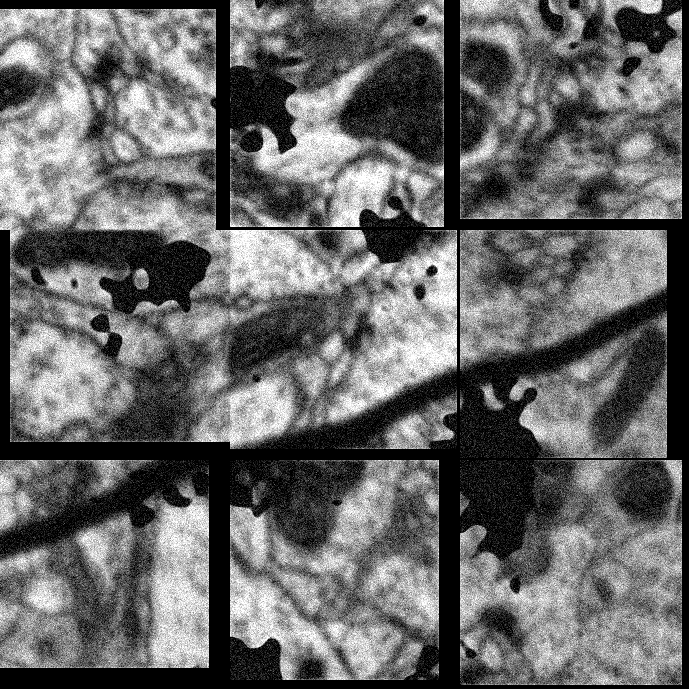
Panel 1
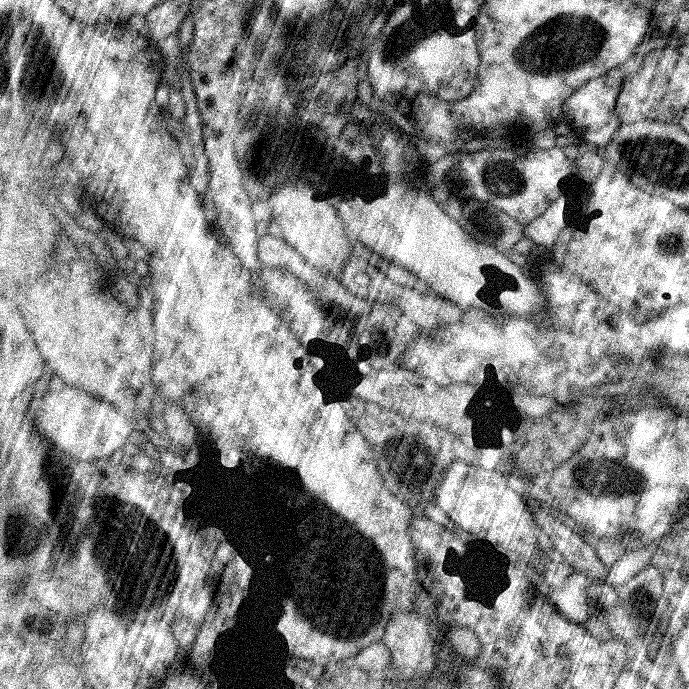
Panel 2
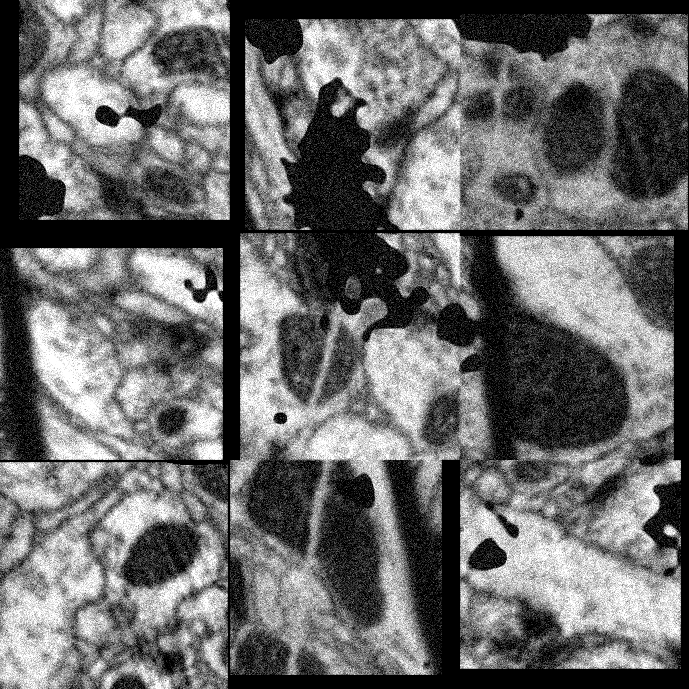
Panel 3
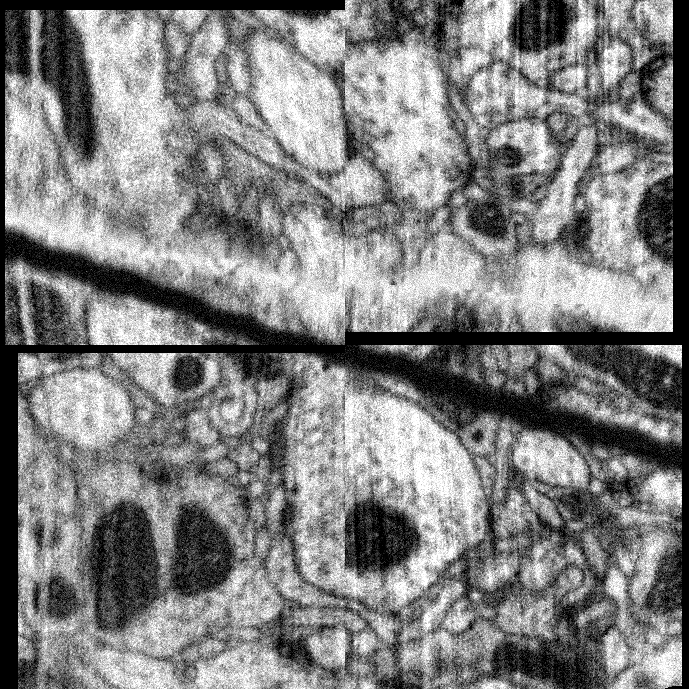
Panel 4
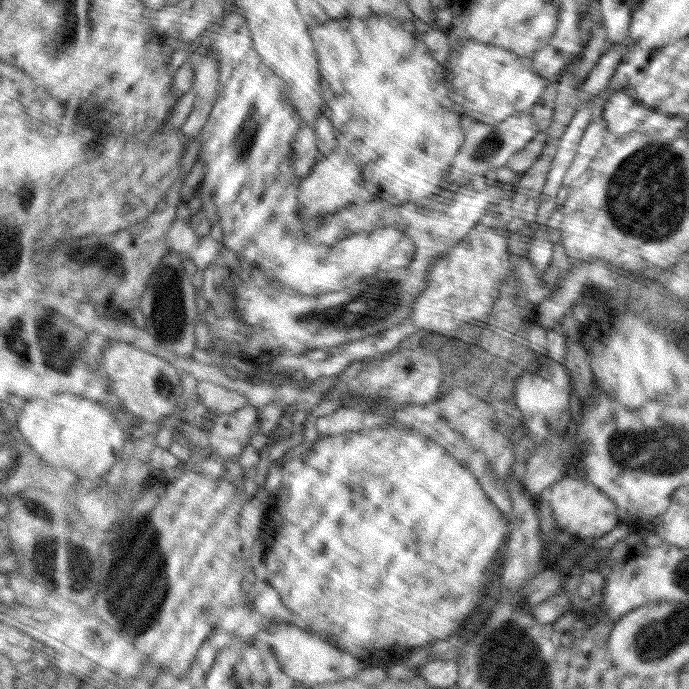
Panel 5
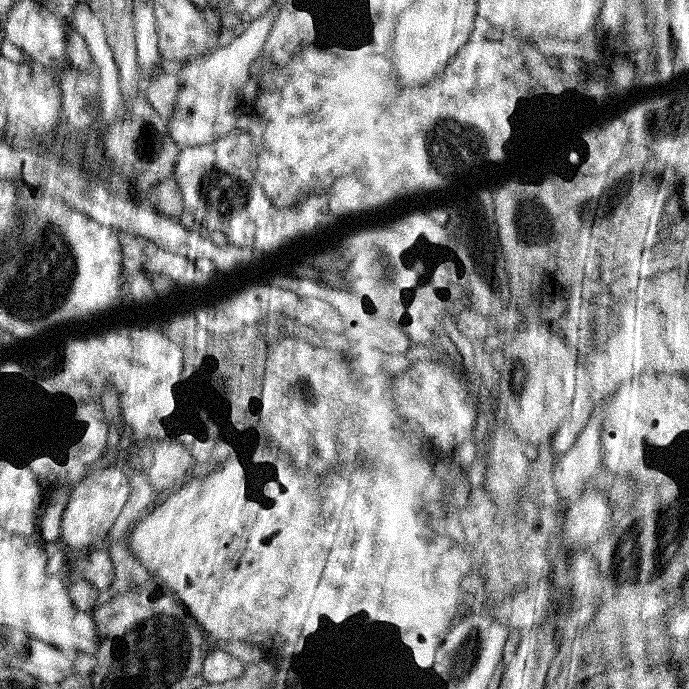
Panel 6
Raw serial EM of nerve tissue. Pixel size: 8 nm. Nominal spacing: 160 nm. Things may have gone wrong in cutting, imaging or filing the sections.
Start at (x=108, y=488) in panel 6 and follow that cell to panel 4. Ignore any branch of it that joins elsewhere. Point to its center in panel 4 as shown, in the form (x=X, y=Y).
(x=541, y=453)

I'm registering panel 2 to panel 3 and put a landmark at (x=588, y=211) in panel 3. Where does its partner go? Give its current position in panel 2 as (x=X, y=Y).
(x=92, y=647)

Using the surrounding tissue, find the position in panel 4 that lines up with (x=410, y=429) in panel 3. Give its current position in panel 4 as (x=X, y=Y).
(x=155, y=372)

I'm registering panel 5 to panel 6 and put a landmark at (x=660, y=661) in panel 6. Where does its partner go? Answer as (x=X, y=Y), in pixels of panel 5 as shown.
(x=45, y=663)

